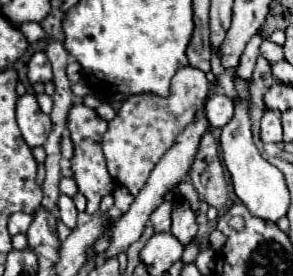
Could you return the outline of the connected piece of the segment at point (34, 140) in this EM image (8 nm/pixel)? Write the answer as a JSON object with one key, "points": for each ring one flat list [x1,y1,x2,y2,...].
{"points":[[25,93,17,99,17,125,29,147,37,147,45,143,51,131,51,119,49,115,41,113,33,93]]}

